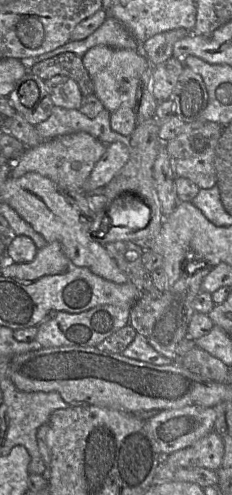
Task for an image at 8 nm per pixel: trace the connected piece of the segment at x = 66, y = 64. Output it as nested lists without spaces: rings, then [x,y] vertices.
[[[71,52],[43,60],[32,66],[28,72],[45,81],[56,75],[67,76],[77,82],[83,97],[95,93],[93,81],[82,58]]]

